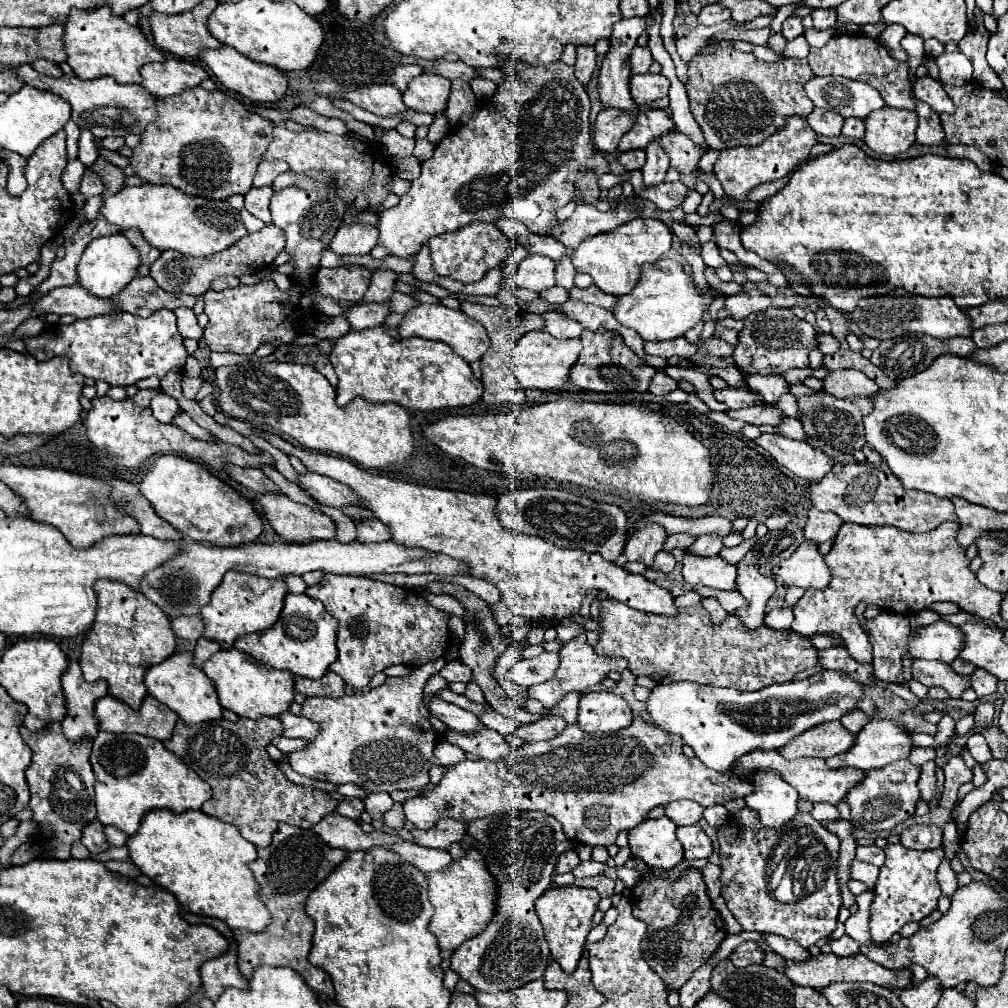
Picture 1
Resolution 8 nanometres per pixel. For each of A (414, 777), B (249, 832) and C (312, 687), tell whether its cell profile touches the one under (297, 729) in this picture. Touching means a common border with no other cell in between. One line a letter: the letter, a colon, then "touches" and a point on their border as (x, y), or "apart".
A: touches (314, 722)
B: touches (281, 725)
C: apart

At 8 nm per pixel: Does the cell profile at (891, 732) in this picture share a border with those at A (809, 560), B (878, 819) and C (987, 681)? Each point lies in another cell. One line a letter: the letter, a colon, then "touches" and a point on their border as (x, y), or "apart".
A: apart
B: touches (887, 764)
C: apart

